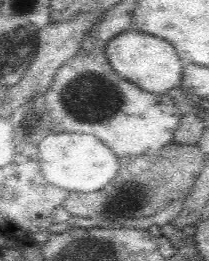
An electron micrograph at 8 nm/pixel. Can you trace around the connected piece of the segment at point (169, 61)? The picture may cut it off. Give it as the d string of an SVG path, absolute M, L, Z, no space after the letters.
M137 30L122 32L109 40L104 48L104 55L107 57L111 68L121 78L137 84L137 87L147 90L147 92L161 94L161 92L167 92L173 86L177 87L179 82L183 86L185 65L175 52L173 45L163 38Z

